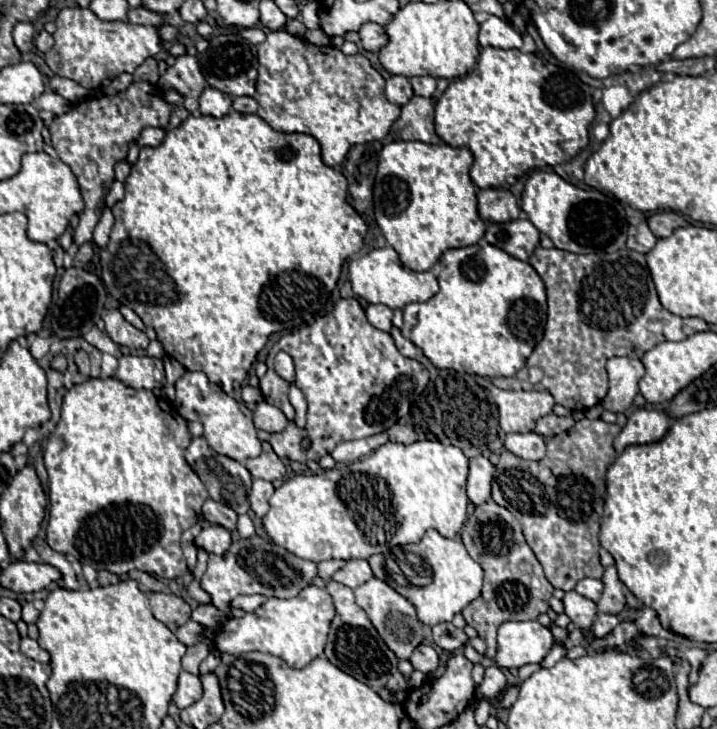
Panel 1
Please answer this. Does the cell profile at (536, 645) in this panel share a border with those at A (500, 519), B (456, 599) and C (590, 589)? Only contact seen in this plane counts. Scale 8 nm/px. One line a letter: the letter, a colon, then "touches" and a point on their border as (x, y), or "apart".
A: touches (504, 622)
B: apart
C: apart

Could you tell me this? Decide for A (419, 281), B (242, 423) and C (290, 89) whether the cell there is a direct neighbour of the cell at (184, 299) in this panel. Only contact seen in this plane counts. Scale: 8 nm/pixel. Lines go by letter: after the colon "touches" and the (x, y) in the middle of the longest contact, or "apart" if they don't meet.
A: touches (354, 256)
B: touches (208, 379)
C: touches (299, 132)

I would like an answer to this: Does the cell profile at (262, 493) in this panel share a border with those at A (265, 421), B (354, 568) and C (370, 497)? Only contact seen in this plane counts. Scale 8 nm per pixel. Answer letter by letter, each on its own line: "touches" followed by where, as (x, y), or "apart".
A: apart
B: apart
C: touches (268, 505)

